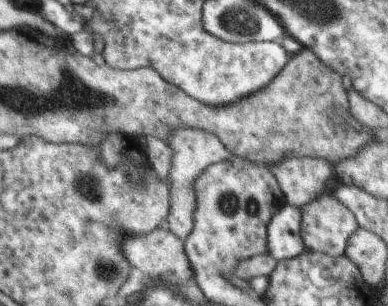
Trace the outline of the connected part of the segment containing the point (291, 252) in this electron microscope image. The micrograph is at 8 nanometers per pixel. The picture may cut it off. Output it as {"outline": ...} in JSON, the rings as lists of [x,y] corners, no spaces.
{"outline":[[[285,203],[275,213],[266,229],[267,253],[279,261],[293,259],[305,250],[306,247],[301,239],[301,221],[300,207]]]}

